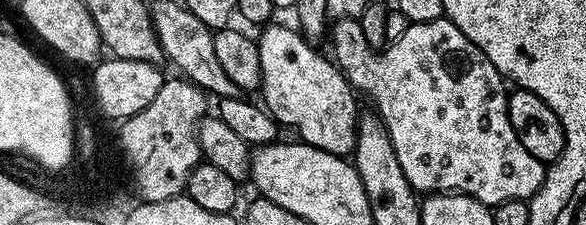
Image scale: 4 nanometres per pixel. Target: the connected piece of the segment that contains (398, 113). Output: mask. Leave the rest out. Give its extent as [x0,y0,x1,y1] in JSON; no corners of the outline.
[330,16,546,208]

